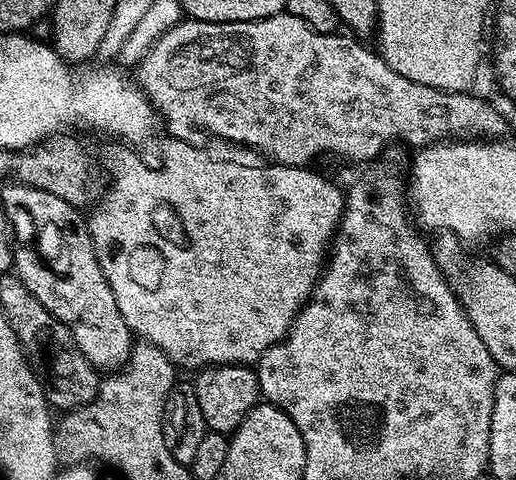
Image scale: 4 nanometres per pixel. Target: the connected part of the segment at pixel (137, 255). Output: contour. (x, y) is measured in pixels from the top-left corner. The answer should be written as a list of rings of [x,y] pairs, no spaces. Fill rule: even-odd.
[[[167,138],[167,143],[162,147],[162,167],[149,167],[140,156],[137,155],[135,148],[130,145],[114,145],[114,148],[106,155],[106,167],[110,170],[110,188],[102,195],[102,200],[98,204],[93,204],[94,212],[88,215],[88,226],[90,228],[90,240],[94,246],[96,253],[96,261],[100,261],[100,269],[104,273],[104,277],[108,281],[108,285],[112,285],[112,297],[116,297],[116,305],[120,309],[120,313],[124,317],[124,321],[130,327],[131,332],[141,342],[156,345],[156,349],[163,351],[175,365],[182,363],[198,363],[197,365],[221,365],[223,363],[240,363],[243,365],[257,364],[258,358],[267,351],[274,343],[280,342],[286,338],[290,327],[294,323],[295,317],[298,316],[302,306],[310,298],[314,291],[314,286],[318,283],[318,277],[324,270],[324,264],[328,258],[328,252],[331,242],[334,238],[334,232],[338,230],[338,223],[342,220],[342,208],[344,206],[344,191],[341,191],[336,184],[330,179],[325,179],[322,175],[317,175],[314,169],[310,167],[289,167],[283,163],[275,163],[267,161],[259,152],[241,145],[235,145],[225,141],[211,142],[211,147],[197,147],[194,141],[185,139]]]

